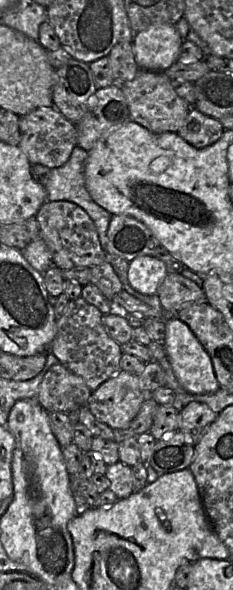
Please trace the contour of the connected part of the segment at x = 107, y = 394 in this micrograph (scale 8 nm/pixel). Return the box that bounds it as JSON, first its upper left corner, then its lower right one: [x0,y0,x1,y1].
[87,370,147,430]

